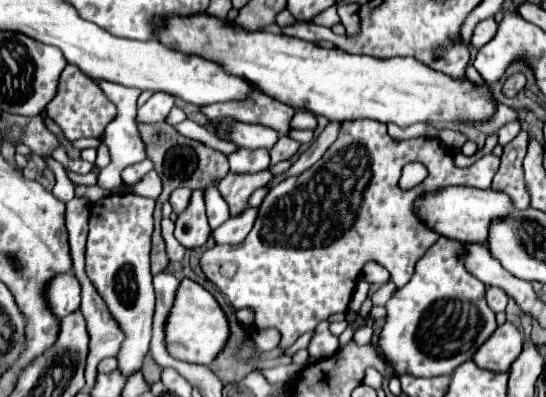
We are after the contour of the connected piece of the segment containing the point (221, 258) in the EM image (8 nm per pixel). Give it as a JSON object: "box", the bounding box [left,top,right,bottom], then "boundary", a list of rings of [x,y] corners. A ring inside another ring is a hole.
{"box":[200,120,498,350],"boundary":[[[374,120],[342,122],[334,146],[330,146],[310,170],[300,176],[286,178],[266,194],[256,224],[244,242],[234,246],[218,244],[212,250],[206,250],[200,258],[200,266],[206,278],[220,288],[236,310],[254,310],[254,324],[258,328],[276,328],[282,334],[278,348],[288,350],[298,336],[312,332],[316,324],[326,320],[330,314],[348,310],[348,302],[366,262],[378,262],[392,274],[398,288],[404,286],[412,278],[418,258],[422,258],[422,254],[440,238],[438,232],[428,228],[426,222],[418,218],[416,200],[422,198],[422,194],[448,186],[476,186],[480,190],[490,188],[498,162],[498,156],[486,154],[470,168],[460,170],[452,164],[452,154],[440,140],[416,138],[396,142],[386,132],[386,124]],[[408,162],[424,162],[428,168],[428,178],[412,190],[400,190],[400,170]]]}

